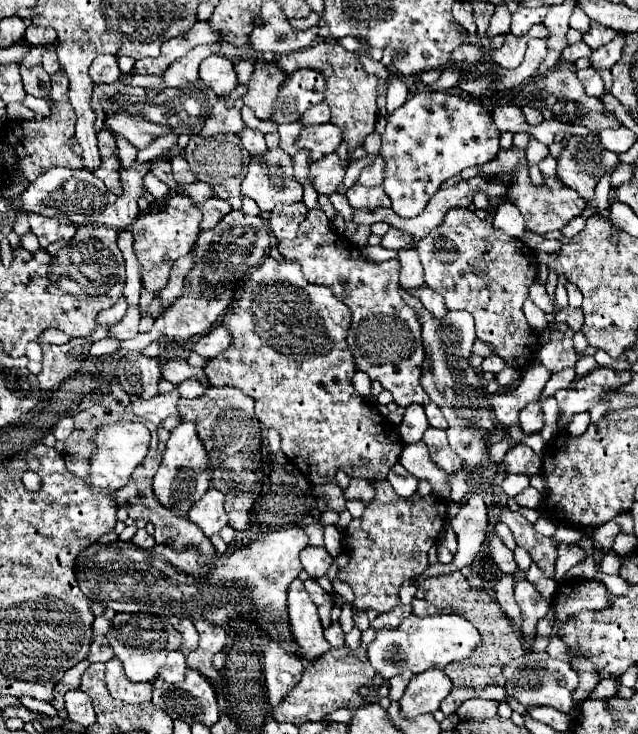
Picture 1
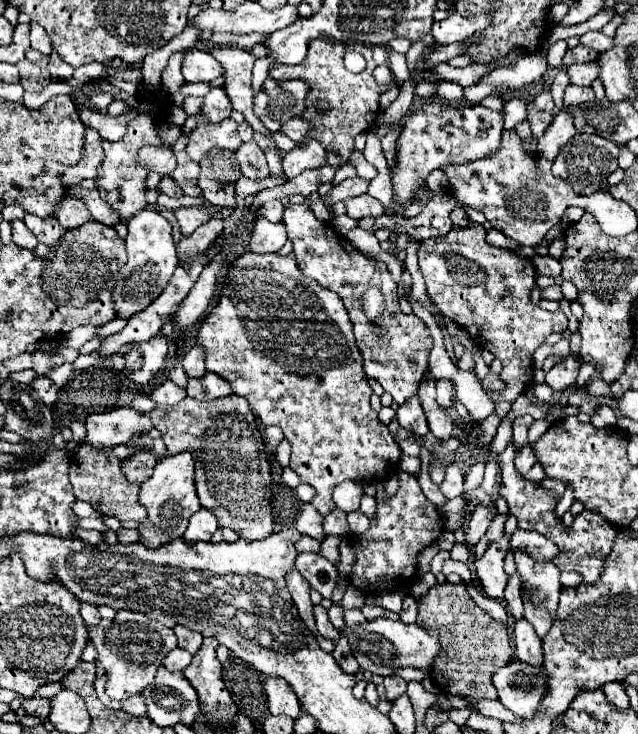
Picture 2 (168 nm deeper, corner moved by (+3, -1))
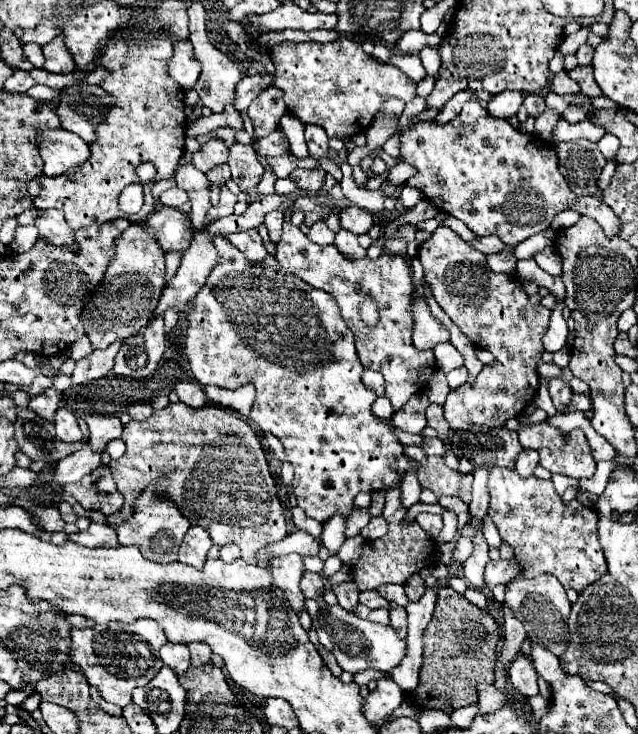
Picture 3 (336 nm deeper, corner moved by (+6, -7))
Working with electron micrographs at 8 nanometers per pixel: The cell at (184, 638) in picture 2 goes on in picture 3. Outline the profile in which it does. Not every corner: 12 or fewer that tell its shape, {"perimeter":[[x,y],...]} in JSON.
{"perimeter":[[188,643],[192,665],[204,665],[212,657],[206,643]]}

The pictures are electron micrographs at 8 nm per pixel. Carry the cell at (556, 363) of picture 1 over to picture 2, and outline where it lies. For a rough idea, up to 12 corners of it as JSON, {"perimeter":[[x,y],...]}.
{"perimeter":[[569,355],[545,373],[545,383],[557,393],[571,387],[579,359]]}

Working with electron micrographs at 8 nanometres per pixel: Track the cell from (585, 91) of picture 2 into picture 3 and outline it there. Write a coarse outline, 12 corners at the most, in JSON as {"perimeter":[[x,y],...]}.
{"perimeter":[[568,105],[562,113],[568,123],[580,123],[588,117],[582,107]]}

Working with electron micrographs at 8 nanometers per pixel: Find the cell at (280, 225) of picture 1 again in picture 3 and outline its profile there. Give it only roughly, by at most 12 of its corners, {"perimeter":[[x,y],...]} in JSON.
{"perimeter":[[258,229],[228,235],[234,247],[252,263],[264,261],[268,251]]}

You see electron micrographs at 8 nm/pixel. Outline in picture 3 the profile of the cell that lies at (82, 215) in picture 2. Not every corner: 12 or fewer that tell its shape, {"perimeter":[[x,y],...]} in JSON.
{"perimeter":[[168,35],[114,37],[100,87],[116,105],[74,177],[28,183],[72,231],[120,217],[118,195],[184,153],[184,91]]}

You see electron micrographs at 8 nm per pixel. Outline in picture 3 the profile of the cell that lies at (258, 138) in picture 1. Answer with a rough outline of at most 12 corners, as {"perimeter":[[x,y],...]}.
{"perimeter":[[234,143],[228,165],[240,191],[252,193],[264,167],[254,147]]}

